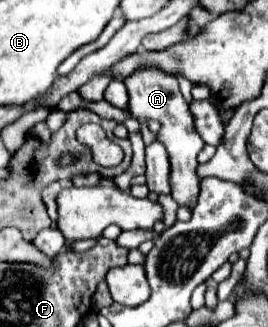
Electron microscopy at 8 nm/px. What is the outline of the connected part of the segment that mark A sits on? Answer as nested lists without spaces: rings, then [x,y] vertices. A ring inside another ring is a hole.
[[[138,69],[138,73],[126,77],[124,85],[126,85],[128,97],[130,97],[130,101],[128,101],[130,115],[138,121],[158,121],[162,125],[156,139],[166,147],[168,157],[170,157],[172,197],[178,205],[184,205],[192,211],[196,205],[196,199],[198,199],[198,191],[200,191],[198,189],[200,179],[196,175],[196,165],[198,165],[196,157],[198,157],[200,149],[204,147],[204,141],[194,127],[190,107],[180,93],[178,81],[174,77],[166,77],[166,73],[158,73],[158,69]]]

